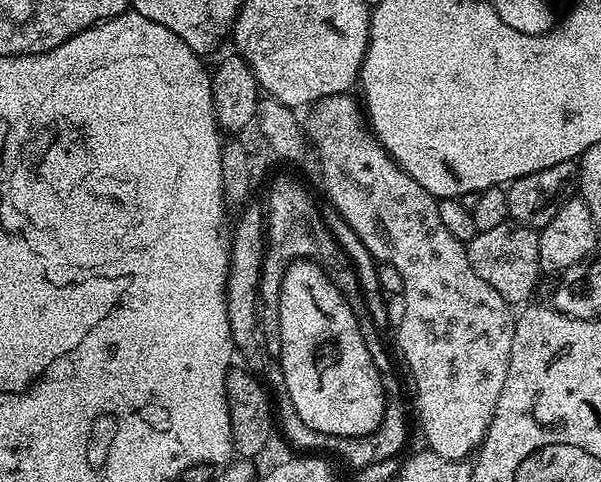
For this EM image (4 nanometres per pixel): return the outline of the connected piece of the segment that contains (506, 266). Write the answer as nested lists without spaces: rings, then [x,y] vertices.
[[[508,221],[493,229],[479,231],[471,243],[466,244],[469,265],[481,281],[493,285],[508,305],[523,305],[535,291],[535,282],[541,278],[539,270],[539,231],[524,223]]]

